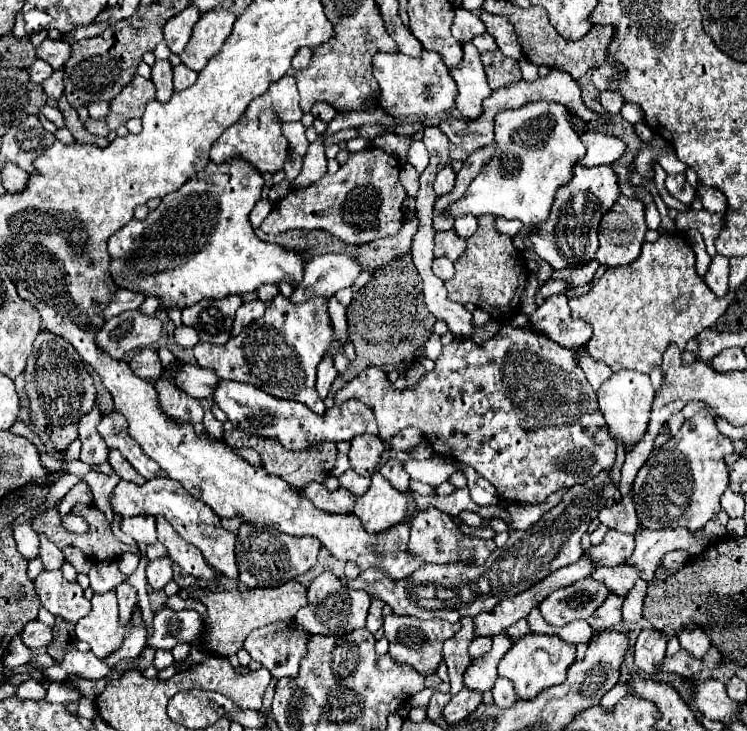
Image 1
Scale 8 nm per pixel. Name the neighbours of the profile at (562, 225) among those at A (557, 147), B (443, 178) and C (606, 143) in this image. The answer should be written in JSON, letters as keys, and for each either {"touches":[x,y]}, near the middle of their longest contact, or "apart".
{"A":{"touches":[554,195]},"B":"apart","C":{"touches":[592,166]}}

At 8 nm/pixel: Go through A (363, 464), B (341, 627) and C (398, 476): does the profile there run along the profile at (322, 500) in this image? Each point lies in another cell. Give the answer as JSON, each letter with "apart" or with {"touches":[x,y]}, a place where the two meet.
{"A":"apart","B":"apart","C":"apart"}

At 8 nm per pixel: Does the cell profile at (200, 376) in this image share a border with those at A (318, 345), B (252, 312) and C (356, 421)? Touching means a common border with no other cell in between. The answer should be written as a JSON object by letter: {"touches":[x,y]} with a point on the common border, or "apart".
{"A":{"touches":[211,369]},"B":"apart","C":{"touches":[215,388]}}

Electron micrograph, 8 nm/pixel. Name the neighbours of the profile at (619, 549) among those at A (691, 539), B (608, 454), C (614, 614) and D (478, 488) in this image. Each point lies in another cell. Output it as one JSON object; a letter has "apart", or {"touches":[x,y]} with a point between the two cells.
{"A":{"touches":[633,548]},"B":"apart","C":"apart","D":"apart"}

